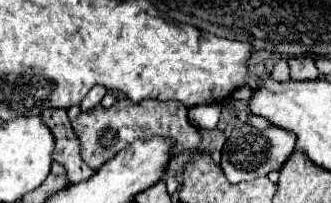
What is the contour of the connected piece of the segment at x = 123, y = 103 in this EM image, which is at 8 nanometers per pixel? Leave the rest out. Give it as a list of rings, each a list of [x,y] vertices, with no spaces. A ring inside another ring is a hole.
[[[119,100],[111,108],[95,106],[87,112],[81,112],[77,120],[71,122],[75,134],[83,146],[83,160],[89,168],[99,170],[107,160],[111,160],[119,150],[127,148],[135,140],[151,140],[165,138],[171,140],[171,158],[183,152],[195,152],[201,148],[201,132],[187,118],[187,108],[181,102],[161,102],[161,100],[143,100],[135,104],[131,100]]]

